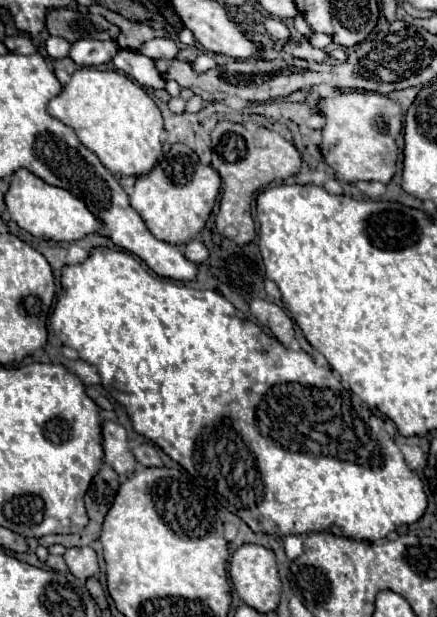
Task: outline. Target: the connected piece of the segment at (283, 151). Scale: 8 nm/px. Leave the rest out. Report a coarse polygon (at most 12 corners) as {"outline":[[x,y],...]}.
{"outline":[[218,122],[216,228],[256,236],[252,200],[300,170],[300,152],[268,128]]}

